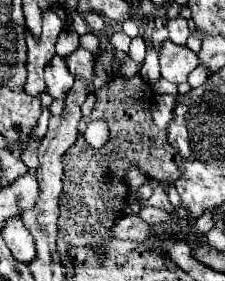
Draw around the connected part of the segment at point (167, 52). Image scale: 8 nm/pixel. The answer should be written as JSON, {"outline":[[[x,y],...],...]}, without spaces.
{"outline":[[[171,40],[163,42],[159,60],[161,60],[161,76],[173,84],[187,82],[189,72],[193,72],[199,64],[197,54],[193,50],[189,50],[187,46],[177,46]]]}

